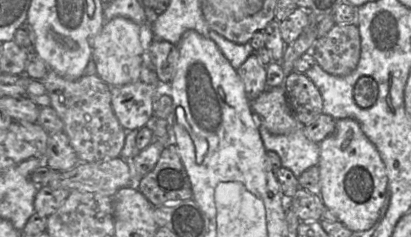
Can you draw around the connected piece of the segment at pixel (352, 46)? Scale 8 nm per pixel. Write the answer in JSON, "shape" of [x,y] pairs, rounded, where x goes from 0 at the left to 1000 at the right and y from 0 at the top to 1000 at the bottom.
{"shape":[[[815,101],[762,190],[776,278],[815,321],[859,304],[876,253],[878,160],[871,105]]]}

